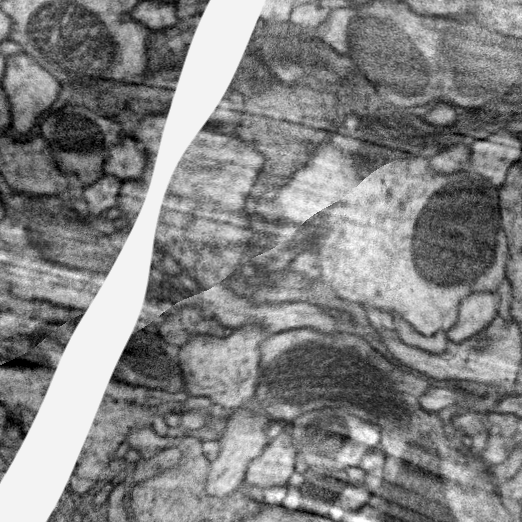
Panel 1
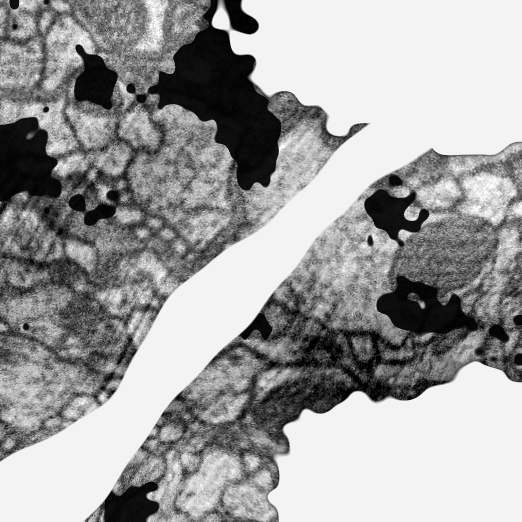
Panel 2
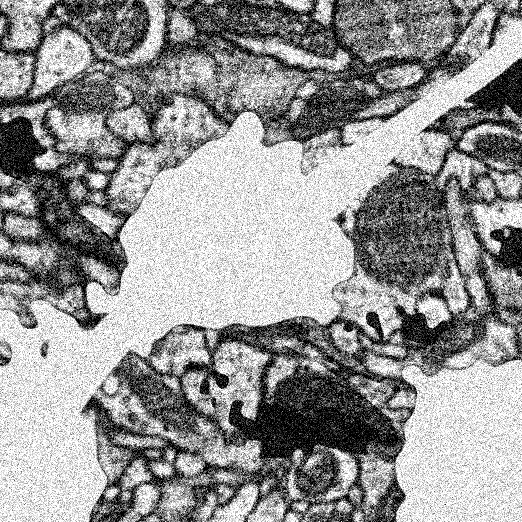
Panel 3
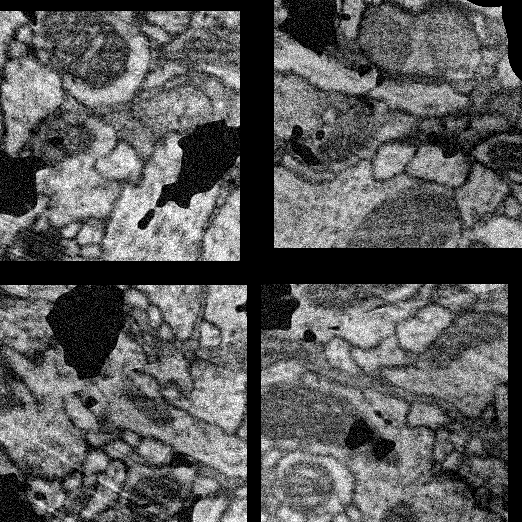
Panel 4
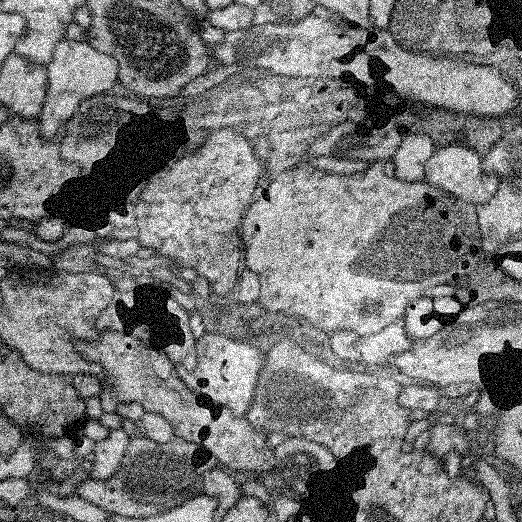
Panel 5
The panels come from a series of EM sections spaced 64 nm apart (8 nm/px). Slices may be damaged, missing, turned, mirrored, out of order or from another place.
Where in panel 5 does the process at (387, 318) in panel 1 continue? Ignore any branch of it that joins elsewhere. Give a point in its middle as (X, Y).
(343, 343)

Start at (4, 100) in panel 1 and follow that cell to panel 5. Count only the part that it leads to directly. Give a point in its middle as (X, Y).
(23, 86)

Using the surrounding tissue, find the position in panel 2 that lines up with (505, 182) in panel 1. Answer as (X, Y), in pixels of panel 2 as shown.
(506, 220)

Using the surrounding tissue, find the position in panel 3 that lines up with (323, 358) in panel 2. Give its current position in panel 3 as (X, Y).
(288, 332)

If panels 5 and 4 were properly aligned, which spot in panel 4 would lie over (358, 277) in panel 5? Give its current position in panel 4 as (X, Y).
(302, 313)

